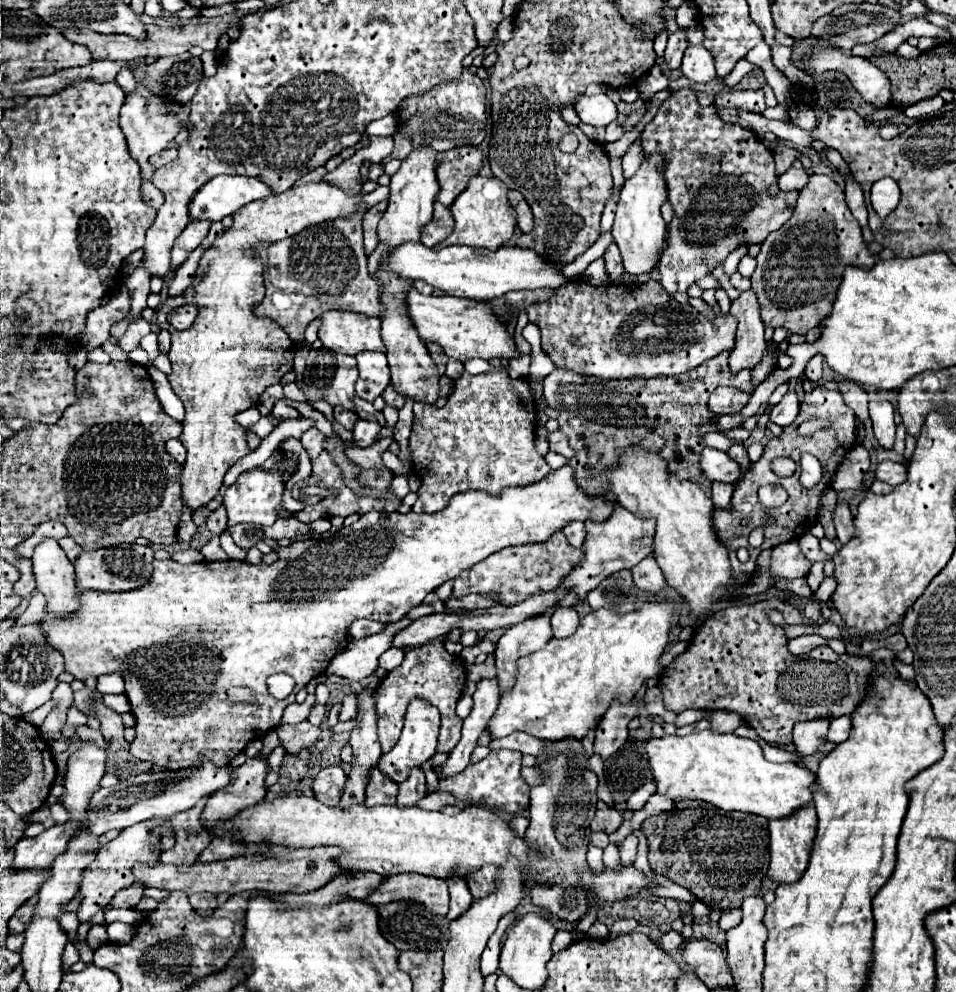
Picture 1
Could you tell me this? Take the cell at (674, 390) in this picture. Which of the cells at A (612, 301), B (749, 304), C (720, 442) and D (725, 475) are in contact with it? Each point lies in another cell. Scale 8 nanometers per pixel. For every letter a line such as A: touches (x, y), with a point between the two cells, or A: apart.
A: touches (640, 376)
B: touches (731, 368)
C: touches (706, 433)
D: touches (698, 462)

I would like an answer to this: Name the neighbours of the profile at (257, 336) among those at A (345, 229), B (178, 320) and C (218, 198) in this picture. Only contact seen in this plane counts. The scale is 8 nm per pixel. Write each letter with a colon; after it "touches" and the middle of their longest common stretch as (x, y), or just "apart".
A: touches (262, 272)
B: touches (192, 323)
C: touches (251, 201)

